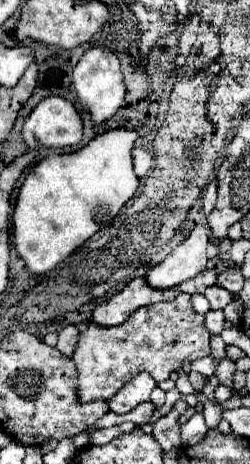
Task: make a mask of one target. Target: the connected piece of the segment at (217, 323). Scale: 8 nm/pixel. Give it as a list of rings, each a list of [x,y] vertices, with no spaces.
[[[209,311],[207,315],[207,329],[213,333],[213,335],[221,335],[223,331],[223,325],[225,325],[225,317],[223,317],[223,311]]]

